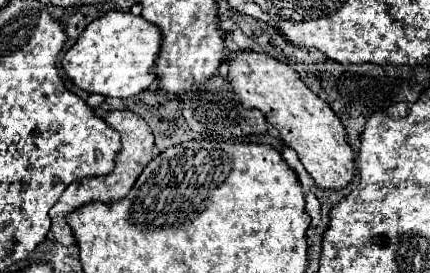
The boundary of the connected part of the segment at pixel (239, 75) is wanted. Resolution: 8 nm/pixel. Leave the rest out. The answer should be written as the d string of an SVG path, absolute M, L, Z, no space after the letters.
M237 52L231 54L229 80L243 106L261 110L265 120L279 130L281 140L297 152L301 164L315 180L317 188L337 190L353 182L357 174L355 154L347 142L341 120L335 116L329 104L315 96L315 92L291 66L273 60L265 52Z

